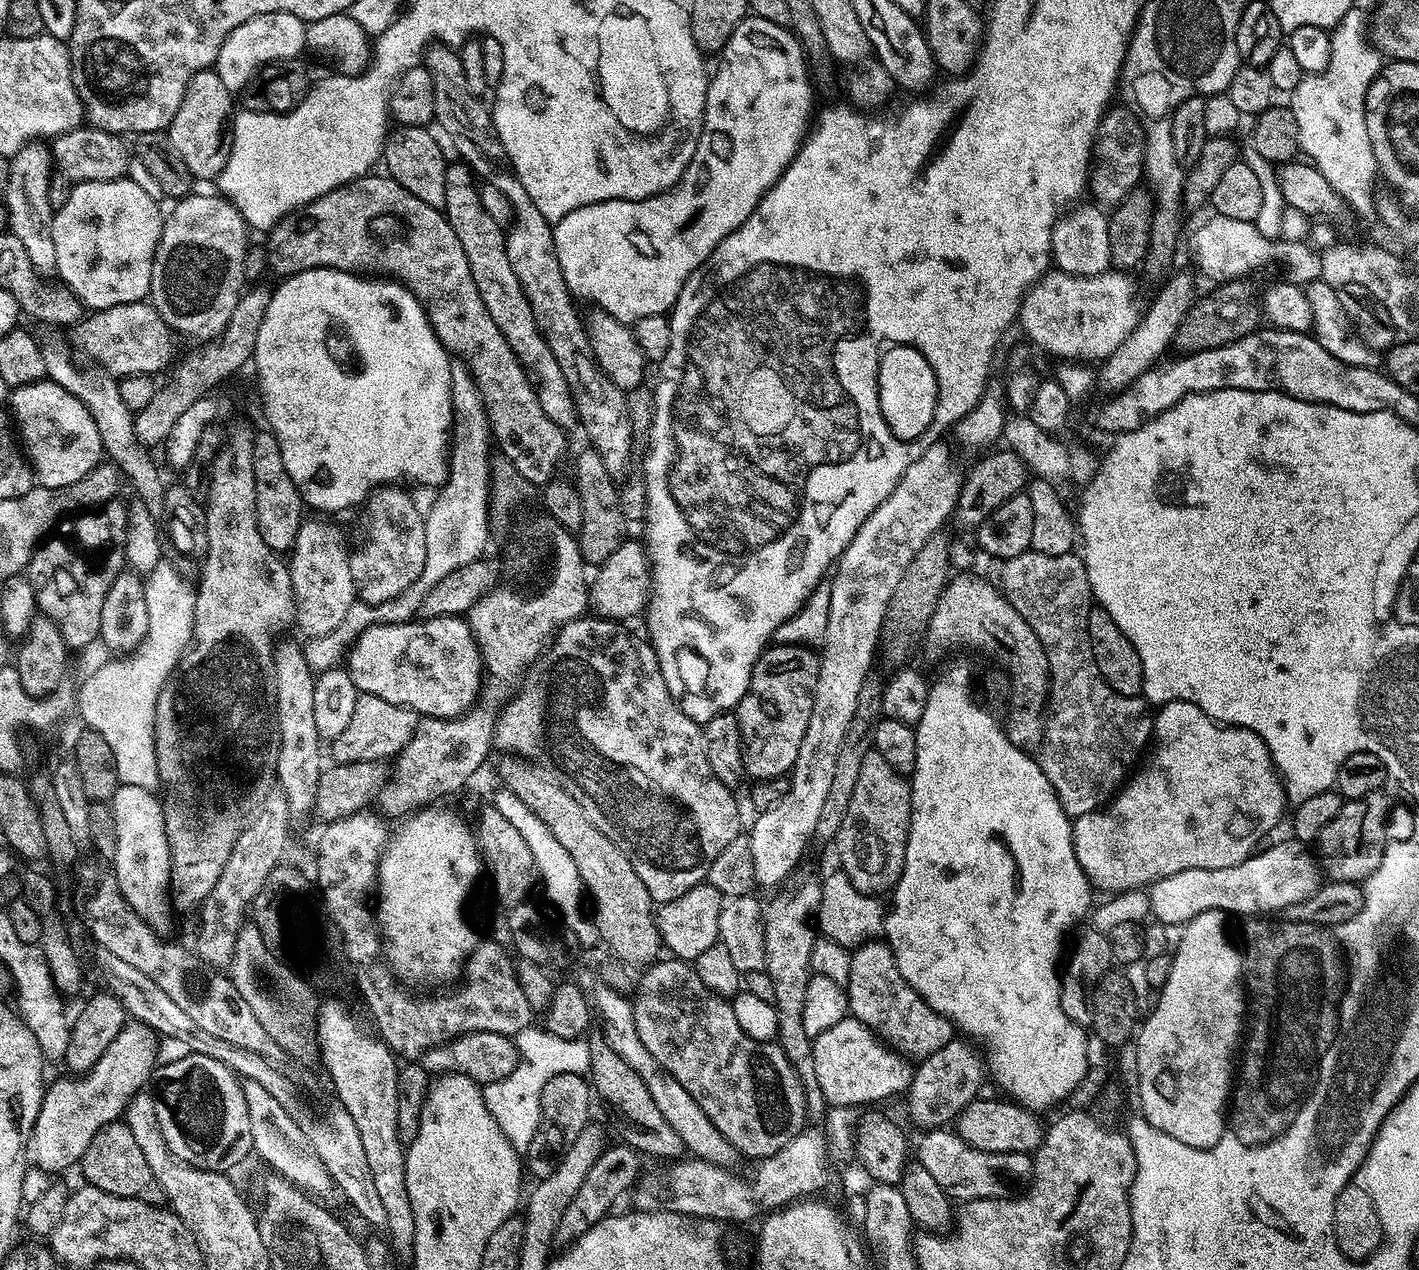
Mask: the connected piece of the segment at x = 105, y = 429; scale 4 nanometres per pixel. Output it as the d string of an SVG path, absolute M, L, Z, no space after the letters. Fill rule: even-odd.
M45 351L44 361L48 371L47 379L52 380L62 390L70 390L86 410L90 410L90 418L94 418L98 427L99 438L102 439L104 453L124 477L137 496L148 505L157 505L159 496L163 493L164 482L160 478L157 466L154 464L147 448L141 444L134 424L134 412L120 398L119 381L93 360L79 358L75 360L68 352Z

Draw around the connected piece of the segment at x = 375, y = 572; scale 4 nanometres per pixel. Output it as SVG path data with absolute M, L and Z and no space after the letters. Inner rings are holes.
M384 486L368 497L368 541L348 557L355 595L369 606L402 594L419 578L426 562L424 516L412 505L411 498L398 489Z

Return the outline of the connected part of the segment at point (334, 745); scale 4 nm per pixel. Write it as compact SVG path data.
M357 695L354 712L350 714L350 722L342 730L342 734L338 734L338 738L331 741L330 748L332 748L333 756L331 759L337 764L356 764L357 762L366 762L367 760L383 761L385 759L384 756L393 757L401 751L409 738L411 738L417 719L416 713L411 712L408 708L386 702L377 696Z

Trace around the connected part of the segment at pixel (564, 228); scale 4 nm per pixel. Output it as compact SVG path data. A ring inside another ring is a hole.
M752 16L745 18L743 22L730 34L726 46L719 53L720 65L716 72L711 73L708 81L708 93L706 94L706 106L704 107L704 125L700 131L700 137L696 143L694 154L686 166L686 170L680 176L680 181L665 192L659 192L657 196L651 196L645 200L607 200L590 206L582 206L566 218L555 221L554 242L556 243L556 256L560 260L560 269L564 275L564 281L573 297L584 300L593 300L595 307L601 312L608 312L615 320L621 322L635 322L647 316L663 316L675 304L682 286L710 258L710 254L720 245L731 232L737 232L750 218L750 214L760 205L760 199L768 193L768 189L780 179L789 164L796 158L800 145L804 143L810 132L812 116L812 96L814 97L814 85L808 74L806 57L800 48L800 41L785 25L766 22L762 18Z

